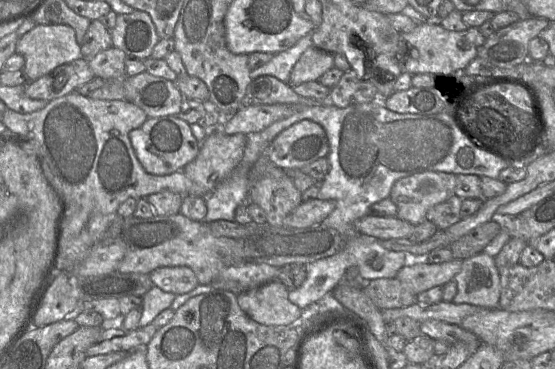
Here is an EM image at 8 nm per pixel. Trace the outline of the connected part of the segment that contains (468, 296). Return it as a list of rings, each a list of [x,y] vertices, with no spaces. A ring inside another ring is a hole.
[[[480,253],[462,261],[454,281],[457,293],[453,303],[470,304],[484,309],[499,308],[500,272],[494,257]]]

